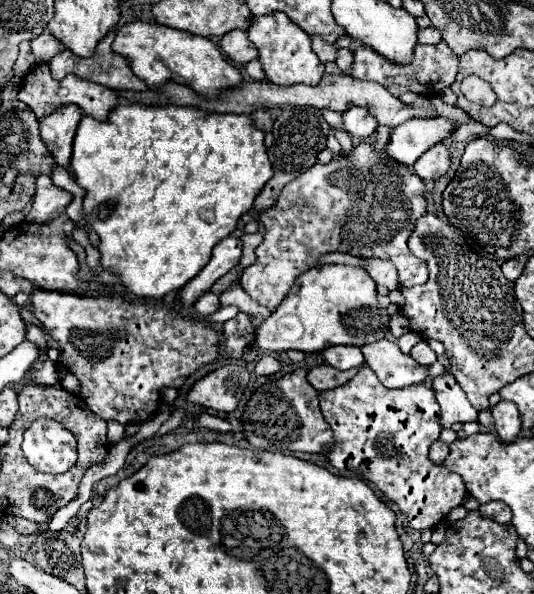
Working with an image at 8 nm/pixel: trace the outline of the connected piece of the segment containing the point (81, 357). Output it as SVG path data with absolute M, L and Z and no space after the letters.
M36 289L30 295L34 303L34 315L42 323L42 329L60 343L60 357L56 361L56 371L60 381L66 373L76 375L80 381L80 395L84 397L90 411L102 415L106 421L118 421L120 425L130 423L144 423L152 419L162 401L162 389L174 387L180 389L184 381L204 365L210 365L220 357L218 345L220 337L212 323L202 319L186 317L180 309L166 307L162 303L152 305L138 305L134 307L124 297L104 289L102 293L94 295L72 295L72 293L58 293L58 291L44 291Z

